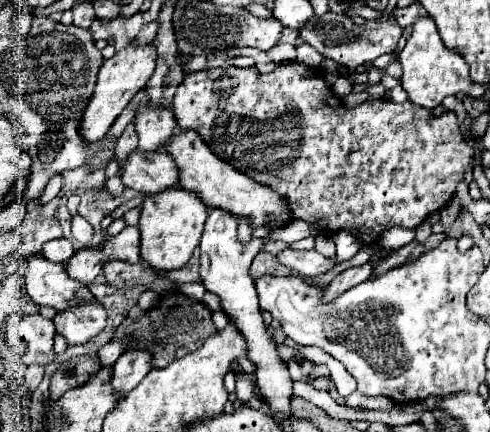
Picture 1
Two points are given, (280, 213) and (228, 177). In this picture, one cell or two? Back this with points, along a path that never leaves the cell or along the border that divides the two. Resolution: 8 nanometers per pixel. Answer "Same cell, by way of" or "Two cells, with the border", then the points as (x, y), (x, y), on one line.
Same cell, by way of (241, 195)

